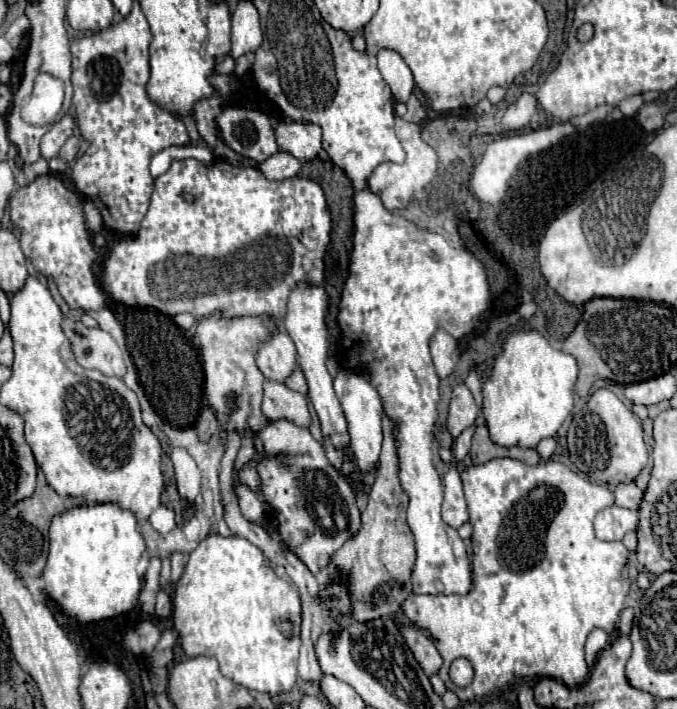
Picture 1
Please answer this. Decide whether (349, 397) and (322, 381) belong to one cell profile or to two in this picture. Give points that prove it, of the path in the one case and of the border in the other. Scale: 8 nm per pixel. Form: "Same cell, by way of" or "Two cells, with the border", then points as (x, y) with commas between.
Two cells, with the border (334, 377), (334, 389), (347, 421), (352, 458)

